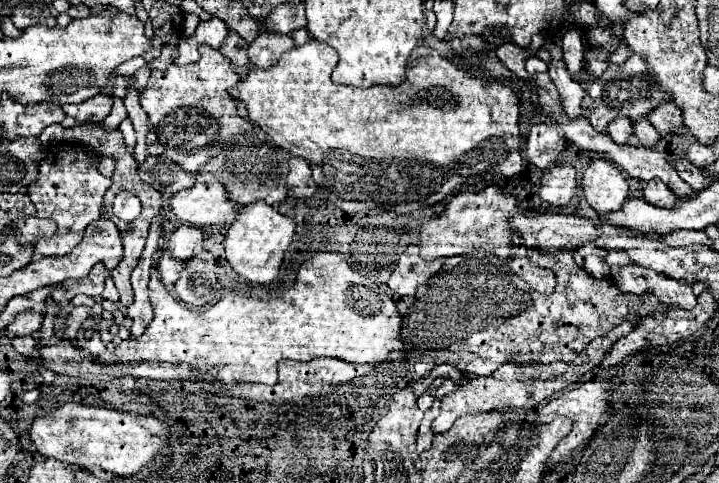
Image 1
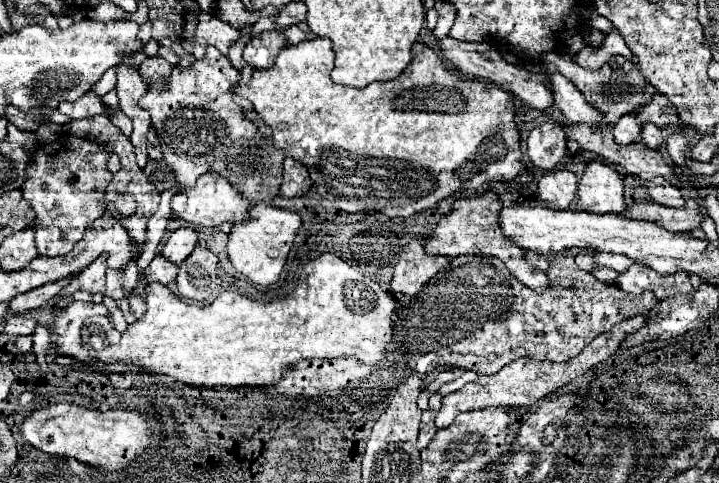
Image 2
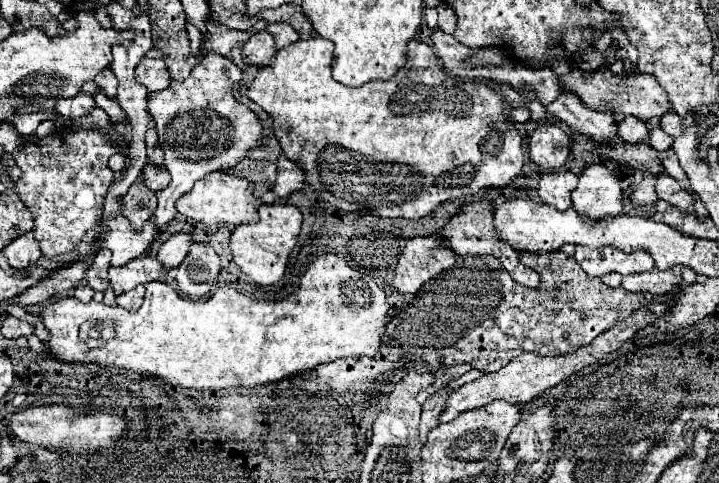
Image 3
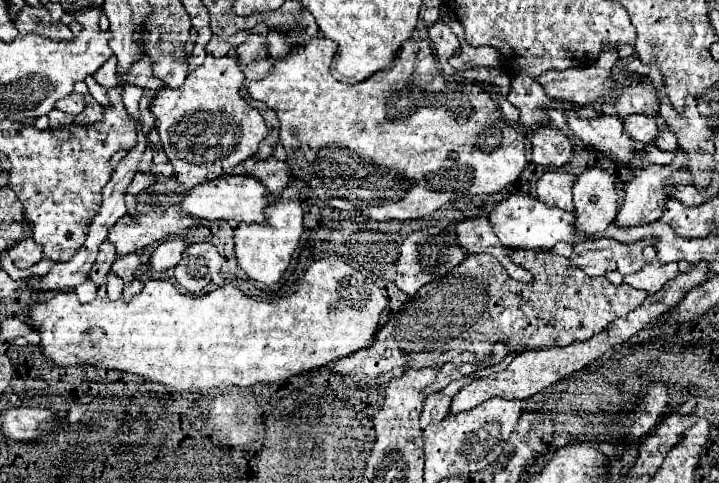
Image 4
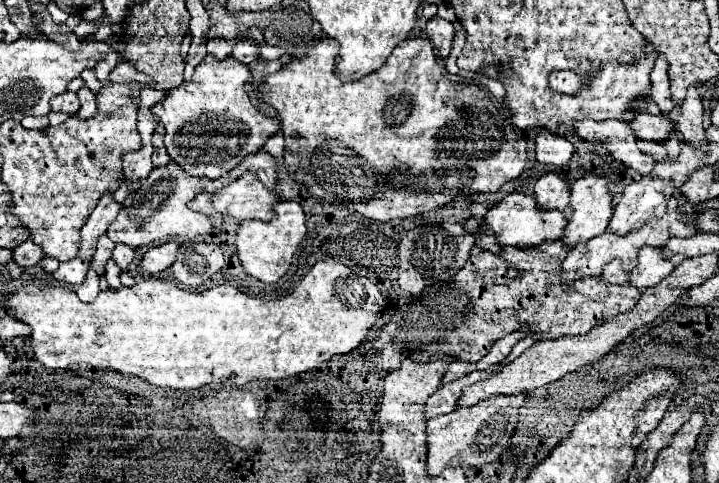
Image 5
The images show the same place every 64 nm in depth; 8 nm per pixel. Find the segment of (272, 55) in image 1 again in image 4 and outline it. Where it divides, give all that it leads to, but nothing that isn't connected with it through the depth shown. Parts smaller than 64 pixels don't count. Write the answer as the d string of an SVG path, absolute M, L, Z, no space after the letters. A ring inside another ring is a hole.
M250 34L248 40L236 48L236 56L242 64L252 64L254 60L268 58L268 40L258 34Z

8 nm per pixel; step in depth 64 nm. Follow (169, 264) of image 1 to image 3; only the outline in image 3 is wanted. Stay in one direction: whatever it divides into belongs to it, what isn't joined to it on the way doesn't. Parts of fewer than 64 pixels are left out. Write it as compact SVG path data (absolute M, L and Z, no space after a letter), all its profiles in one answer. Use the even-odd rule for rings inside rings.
M146 256L130 260L120 268L108 268L108 280L116 296L136 288L136 284L148 284L154 280L162 280L170 270L165 268L156 257Z

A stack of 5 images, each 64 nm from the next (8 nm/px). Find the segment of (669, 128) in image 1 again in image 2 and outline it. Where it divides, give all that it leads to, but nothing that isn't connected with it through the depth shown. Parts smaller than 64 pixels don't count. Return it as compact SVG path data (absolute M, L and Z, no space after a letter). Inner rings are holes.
M660 92L654 96L654 100L650 104L646 104L638 114L636 114L636 120L638 124L642 122L652 122L656 124L658 128L666 128L666 126L674 126L674 124L680 124L678 116L676 116L676 108L674 104L662 96Z

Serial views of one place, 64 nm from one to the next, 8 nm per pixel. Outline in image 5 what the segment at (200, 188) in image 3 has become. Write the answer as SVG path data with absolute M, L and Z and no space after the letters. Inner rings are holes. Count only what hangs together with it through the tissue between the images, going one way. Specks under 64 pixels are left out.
M244 172L240 178L236 178L234 182L226 184L224 188L216 190L216 192L200 192L192 198L192 202L188 202L188 208L202 212L206 216L214 216L214 214L224 214L230 218L236 218L238 222L244 220L272 220L274 218L274 204L278 202L278 196L274 190L268 190L258 178L256 174Z

